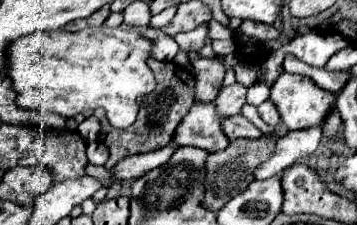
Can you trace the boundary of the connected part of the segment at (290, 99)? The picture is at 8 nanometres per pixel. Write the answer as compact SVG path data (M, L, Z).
M281 73L279 79L271 85L271 101L277 105L281 121L289 127L289 131L301 131L301 129L323 125L323 119L327 119L331 107L335 107L335 93L323 91L303 75Z

